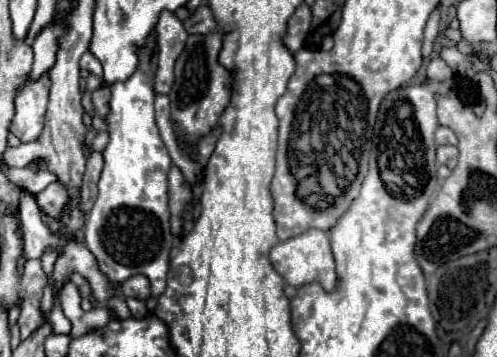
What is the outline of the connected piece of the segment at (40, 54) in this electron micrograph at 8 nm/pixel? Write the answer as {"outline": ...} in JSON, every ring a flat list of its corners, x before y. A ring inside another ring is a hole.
{"outline":[[50,24,38,34,38,38,32,44,32,48,34,48,34,68,30,72,32,80,40,78,46,70,50,70,54,66,56,50,58,50,58,38,64,32,66,32,66,28,62,28,60,24]]}

